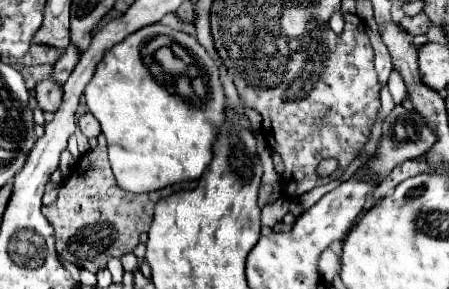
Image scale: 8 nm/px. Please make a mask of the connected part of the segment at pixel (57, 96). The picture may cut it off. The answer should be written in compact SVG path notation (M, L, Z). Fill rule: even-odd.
M50 79L40 81L34 89L34 95L38 99L38 107L42 111L56 111L62 103L62 87L58 83L52 83Z

